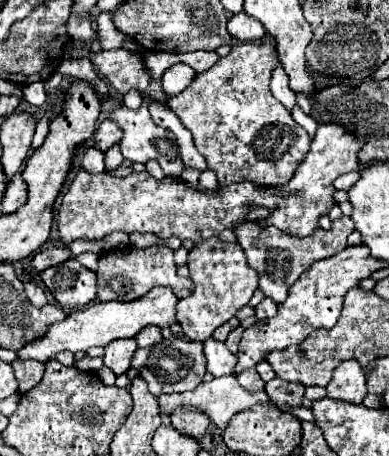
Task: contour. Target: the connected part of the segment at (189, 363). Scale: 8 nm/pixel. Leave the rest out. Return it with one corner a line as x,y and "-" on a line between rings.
172,339
172,341
156,343
154,347
148,347
148,349
136,349
132,367
148,383
148,389
152,391
152,395
184,393
184,391
192,391
202,381
206,373
206,359
202,355
202,343

